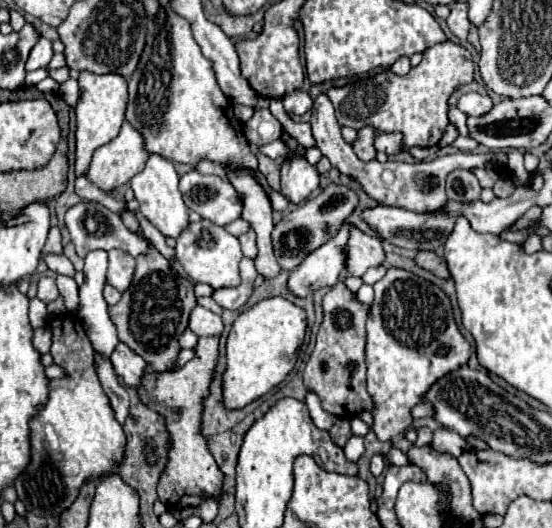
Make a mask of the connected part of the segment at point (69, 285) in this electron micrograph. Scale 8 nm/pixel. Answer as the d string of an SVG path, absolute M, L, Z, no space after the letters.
M58 274L56 286L60 290L60 296L64 299L66 310L71 312L79 306L79 288L76 282L69 276Z

